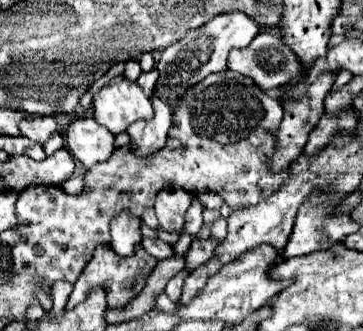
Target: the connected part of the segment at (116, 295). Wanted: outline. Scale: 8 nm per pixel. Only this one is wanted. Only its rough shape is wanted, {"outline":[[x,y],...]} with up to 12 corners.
{"outline":[[98,246],[66,310],[104,288],[110,308],[126,306],[156,264],[142,246],[132,258]]}

